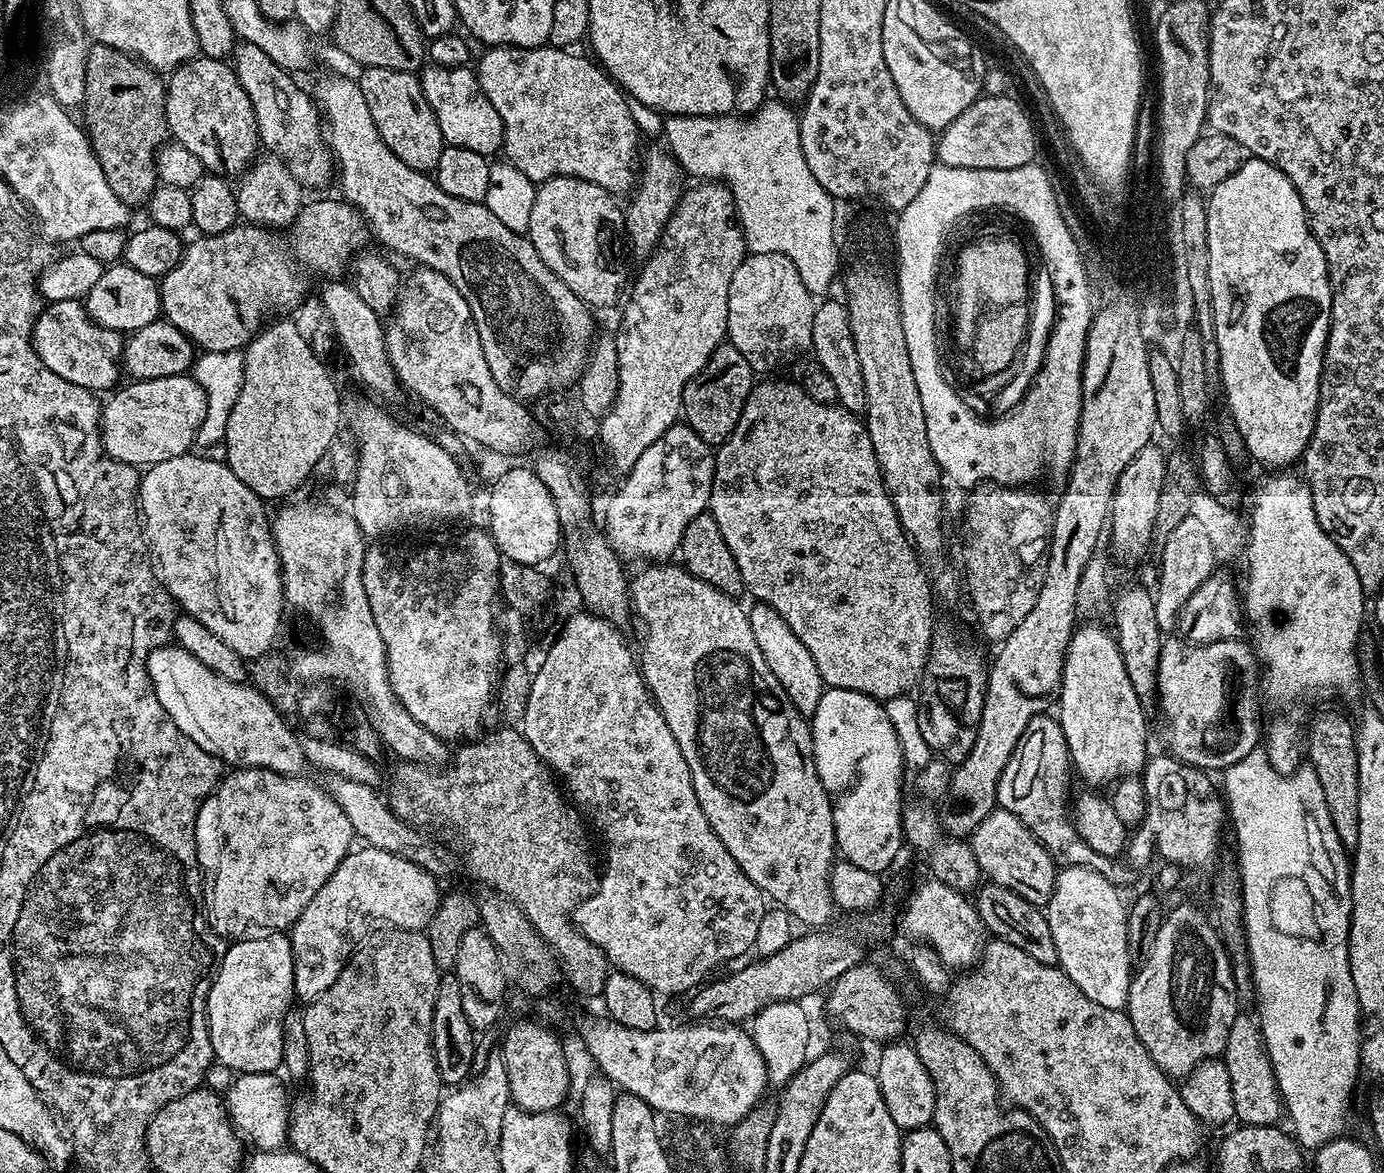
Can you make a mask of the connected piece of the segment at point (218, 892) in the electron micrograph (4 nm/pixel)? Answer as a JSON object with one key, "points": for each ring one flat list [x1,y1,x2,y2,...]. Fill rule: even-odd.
{"points":[[237,768,229,771,229,773,229,776,227,773,216,785,215,792,204,799,198,810,198,818,196,819,196,863,202,873,204,910,208,918,208,924,216,931,217,936,235,942,245,939,253,930,291,929,293,922,302,914,302,910,306,910,306,906,310,906,310,898,314,898,314,894,318,894,318,890,322,890,322,886,326,886,326,882,334,874,334,870,348,855,353,847,354,833,350,826,350,818,346,818,346,814,342,814,342,806,338,806,338,802,334,802,323,787,315,788,310,781,303,780,305,778,303,775,283,776,265,768]]}

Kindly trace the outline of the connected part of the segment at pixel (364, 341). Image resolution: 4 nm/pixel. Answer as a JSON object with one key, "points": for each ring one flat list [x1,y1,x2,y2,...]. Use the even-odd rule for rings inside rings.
{"points":[[332,278,325,281,325,284,318,295,319,302,325,308,329,316,331,329,338,341,339,347,344,347,344,352,348,355,348,360,352,363,352,368,356,371,356,376,373,392,381,401,396,400,402,396,402,389,394,370,390,366,390,358,384,342,384,328,381,317,370,306,359,297,355,287,347,281]]}

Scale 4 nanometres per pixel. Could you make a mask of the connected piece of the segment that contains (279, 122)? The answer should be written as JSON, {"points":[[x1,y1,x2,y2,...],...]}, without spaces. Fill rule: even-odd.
{"points":[[241,41,233,49,232,65,236,76,242,83,250,104,254,107,256,125,259,128,259,138,265,151,272,153,288,168,290,174,303,187,322,186,334,176,334,161,328,149,327,141,322,129,322,114,315,99,308,95,298,86,295,78,289,71,272,62,264,50,260,50,254,44]]}

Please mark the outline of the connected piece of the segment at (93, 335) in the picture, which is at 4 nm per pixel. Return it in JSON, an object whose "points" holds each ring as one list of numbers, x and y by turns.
{"points":[[79,300,51,302,41,307,32,328,32,345,44,365,54,370,58,378,66,378,66,382,74,382,74,386,82,386,97,394,117,387,116,379,122,376,124,342,121,333,91,320,88,309]]}

